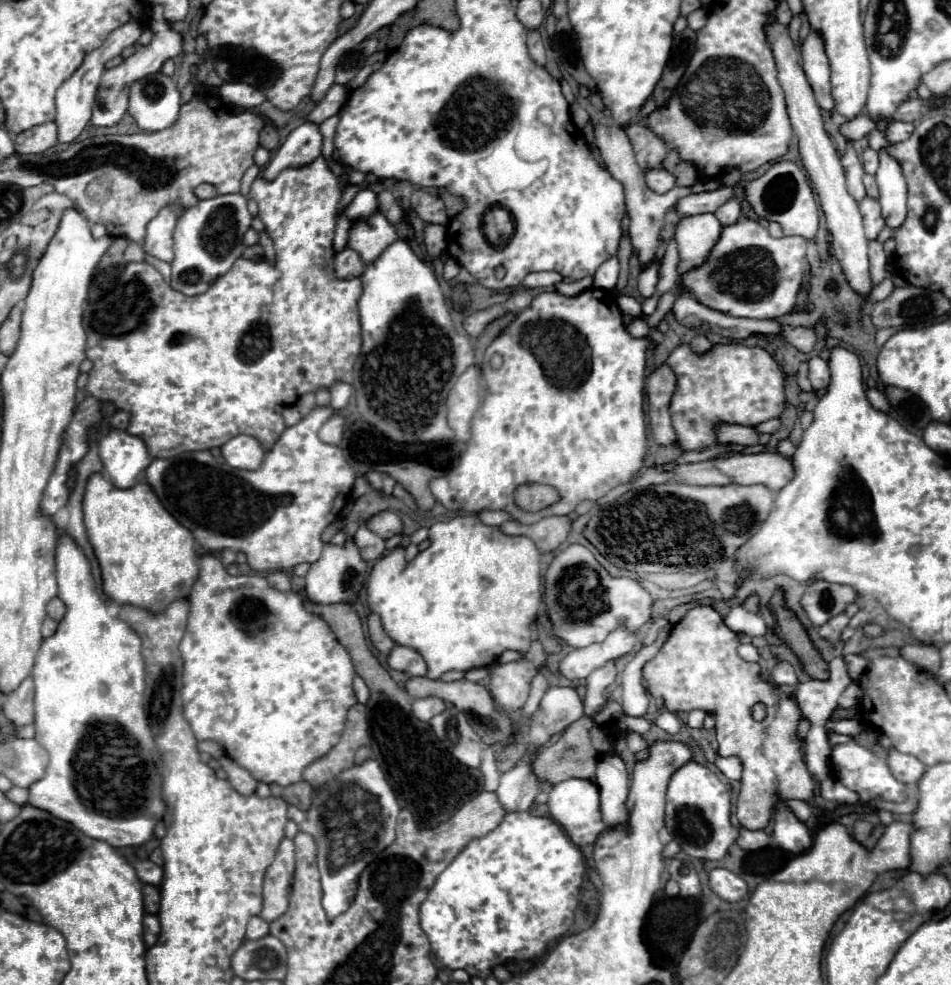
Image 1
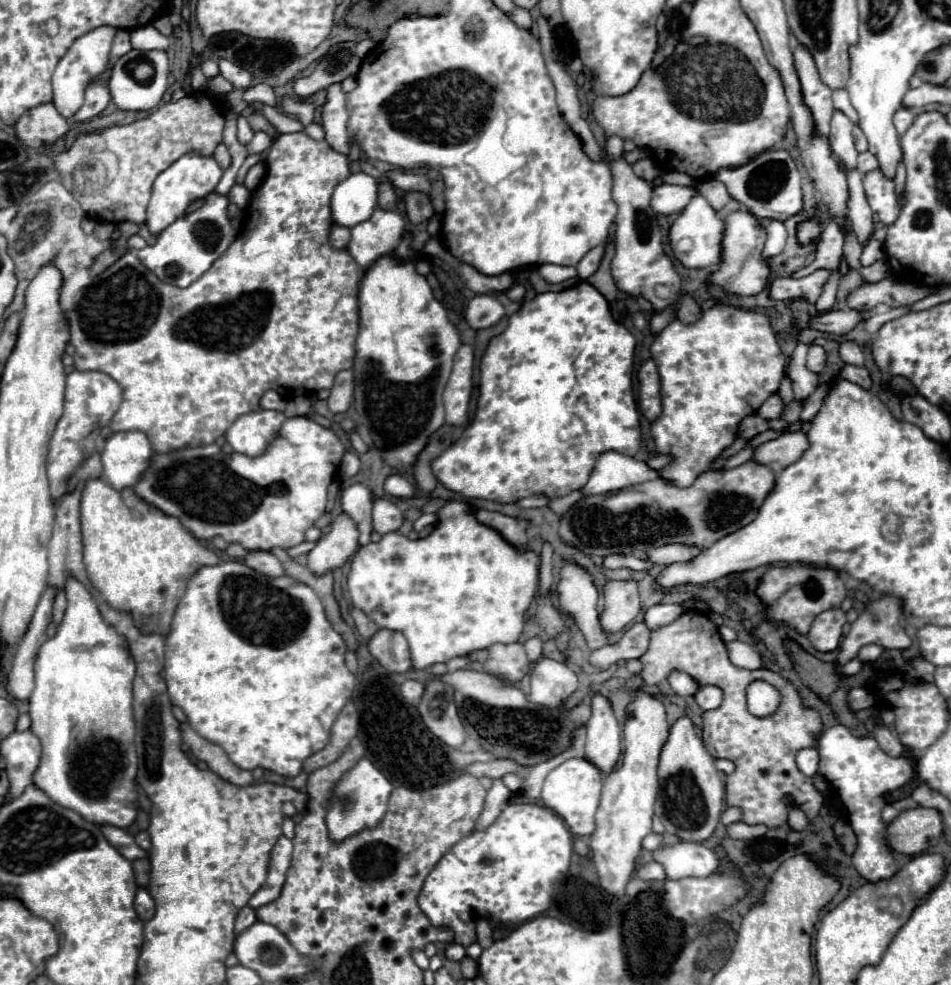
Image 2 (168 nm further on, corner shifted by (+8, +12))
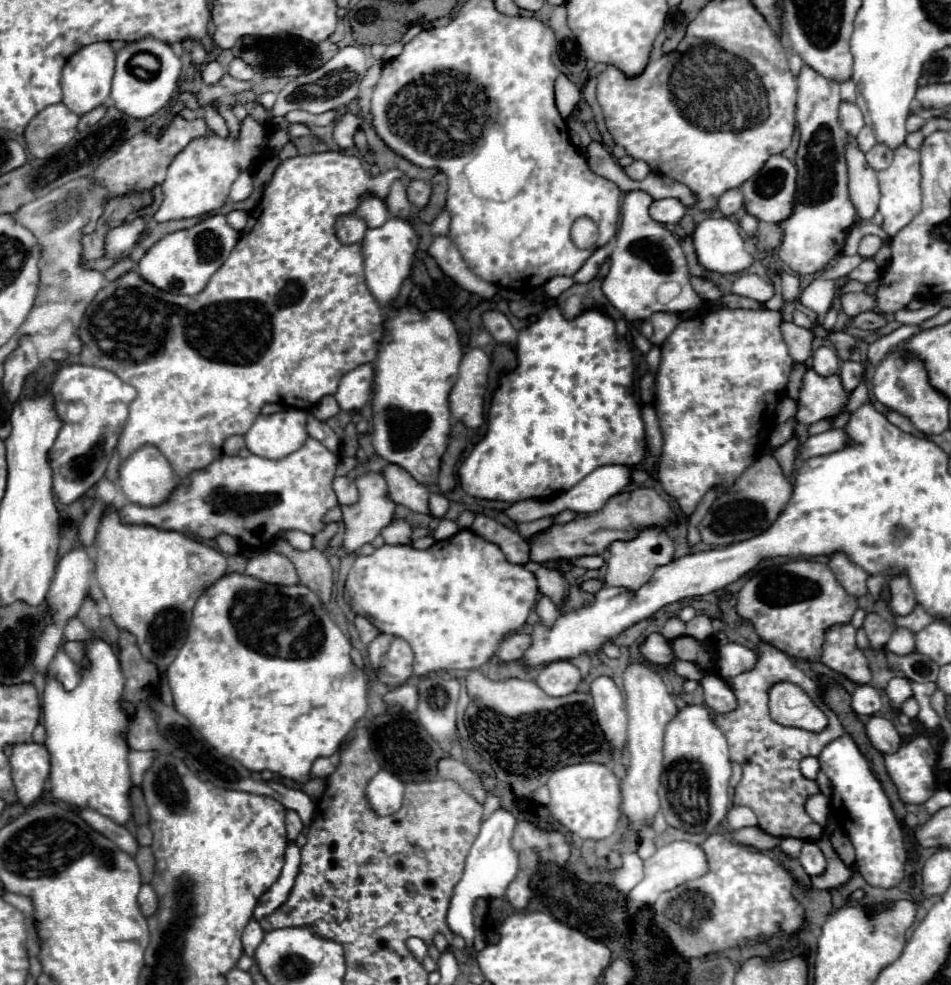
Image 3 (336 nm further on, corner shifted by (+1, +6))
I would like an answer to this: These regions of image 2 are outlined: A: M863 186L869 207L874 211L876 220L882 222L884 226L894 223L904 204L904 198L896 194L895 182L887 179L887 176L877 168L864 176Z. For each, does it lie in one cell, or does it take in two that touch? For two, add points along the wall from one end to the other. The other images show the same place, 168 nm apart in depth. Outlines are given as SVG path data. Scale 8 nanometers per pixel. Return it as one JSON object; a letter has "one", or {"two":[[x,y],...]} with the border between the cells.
{"A":"one"}

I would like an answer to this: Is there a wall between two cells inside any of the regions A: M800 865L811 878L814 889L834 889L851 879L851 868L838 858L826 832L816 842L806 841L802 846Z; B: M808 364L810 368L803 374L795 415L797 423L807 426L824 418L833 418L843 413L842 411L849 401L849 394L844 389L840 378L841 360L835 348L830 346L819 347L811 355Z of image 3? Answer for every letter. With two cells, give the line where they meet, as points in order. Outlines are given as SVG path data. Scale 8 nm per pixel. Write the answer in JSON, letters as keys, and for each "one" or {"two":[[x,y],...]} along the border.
{"A":{"two":[[816,842],[826,857],[826,868],[821,874],[811,878]]},"B":{"two":[[810,366],[822,375],[838,374]]}}

